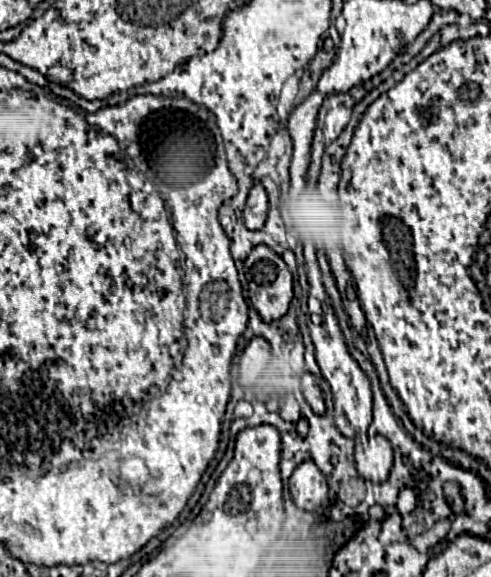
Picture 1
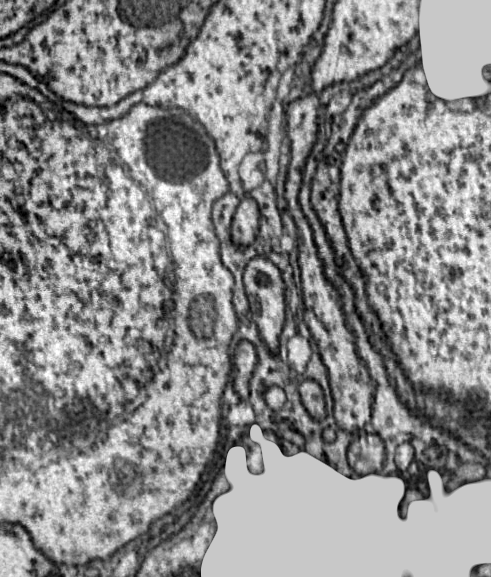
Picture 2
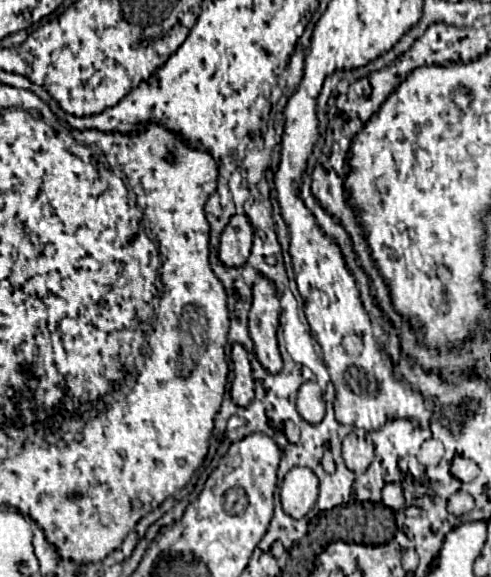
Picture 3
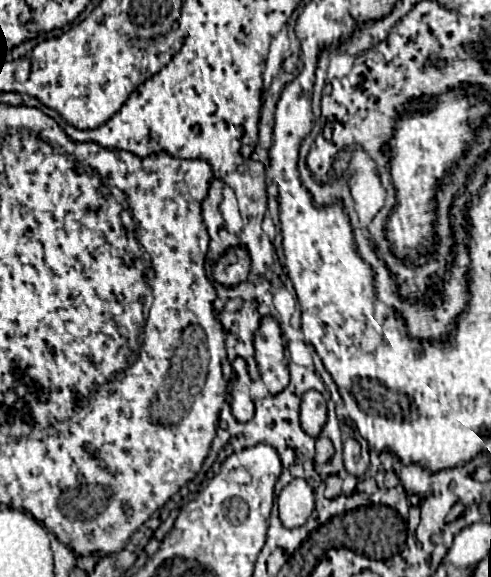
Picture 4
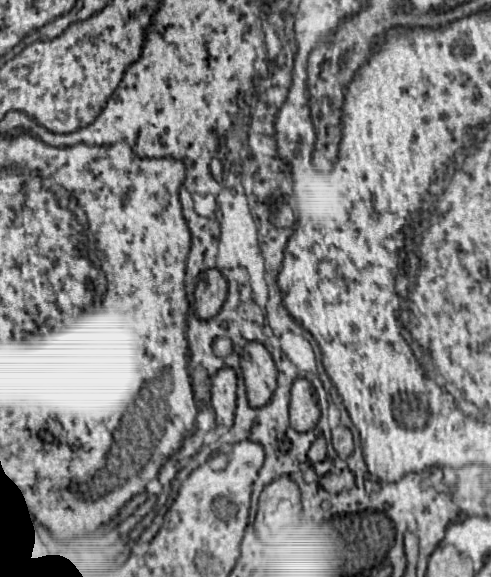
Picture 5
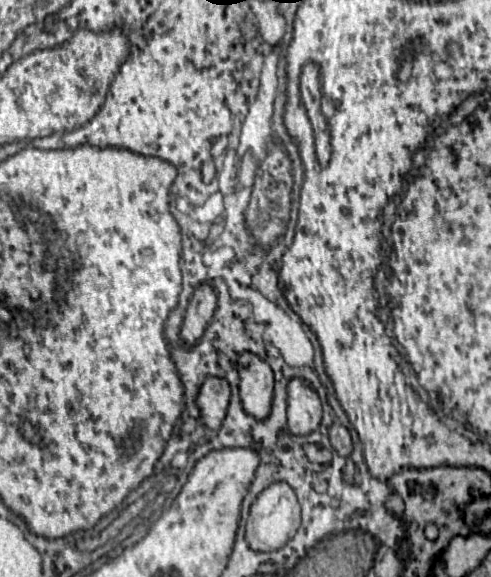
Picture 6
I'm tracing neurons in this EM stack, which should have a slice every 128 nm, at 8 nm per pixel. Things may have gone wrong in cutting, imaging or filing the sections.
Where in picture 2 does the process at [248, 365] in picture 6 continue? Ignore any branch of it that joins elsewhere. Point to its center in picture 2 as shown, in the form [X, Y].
[265, 284]

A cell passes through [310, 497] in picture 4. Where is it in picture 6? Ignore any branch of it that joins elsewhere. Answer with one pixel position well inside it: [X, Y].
[275, 519]

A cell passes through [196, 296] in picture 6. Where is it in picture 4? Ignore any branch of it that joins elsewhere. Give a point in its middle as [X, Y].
[229, 275]

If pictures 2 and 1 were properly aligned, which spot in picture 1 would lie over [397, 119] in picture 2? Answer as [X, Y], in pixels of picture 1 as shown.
[397, 119]

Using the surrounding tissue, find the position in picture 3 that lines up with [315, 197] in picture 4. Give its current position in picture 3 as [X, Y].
[320, 205]

